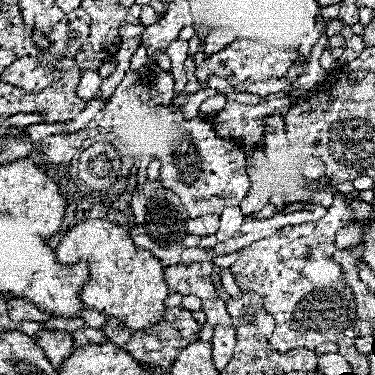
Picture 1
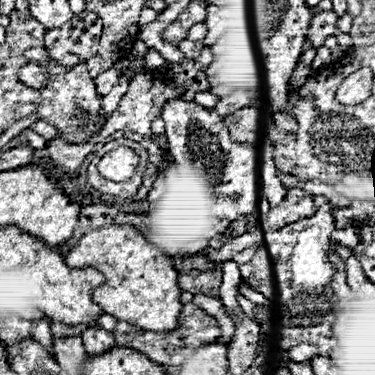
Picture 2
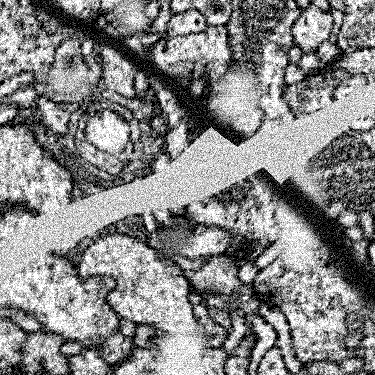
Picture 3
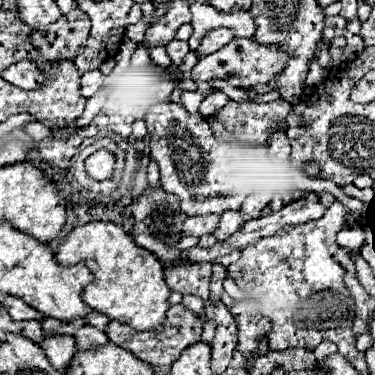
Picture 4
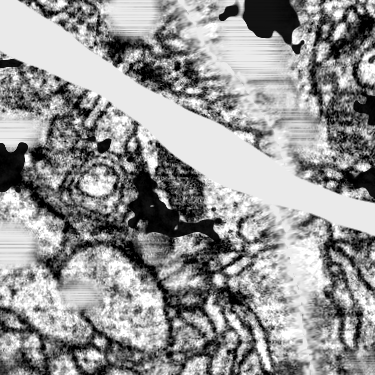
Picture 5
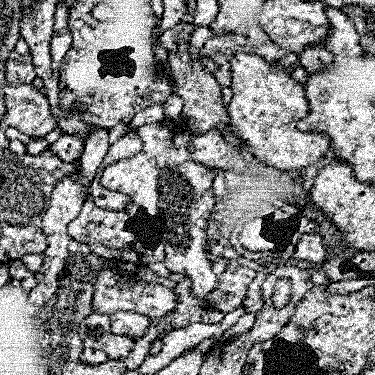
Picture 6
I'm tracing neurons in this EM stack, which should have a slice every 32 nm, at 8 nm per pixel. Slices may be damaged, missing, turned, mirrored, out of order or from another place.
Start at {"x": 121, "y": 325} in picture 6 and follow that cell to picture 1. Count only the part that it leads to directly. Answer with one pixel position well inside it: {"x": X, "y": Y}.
{"x": 219, "y": 39}

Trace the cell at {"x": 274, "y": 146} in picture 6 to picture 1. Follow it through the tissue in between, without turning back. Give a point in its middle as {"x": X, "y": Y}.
{"x": 128, "y": 282}

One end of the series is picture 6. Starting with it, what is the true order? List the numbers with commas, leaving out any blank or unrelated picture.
6, 3, 5, 2, 4, 1

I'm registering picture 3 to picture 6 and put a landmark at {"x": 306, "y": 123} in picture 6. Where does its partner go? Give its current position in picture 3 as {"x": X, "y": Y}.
{"x": 108, "y": 286}

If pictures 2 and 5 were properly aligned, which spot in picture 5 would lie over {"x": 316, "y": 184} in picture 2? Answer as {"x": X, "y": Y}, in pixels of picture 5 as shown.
{"x": 330, "y": 170}

